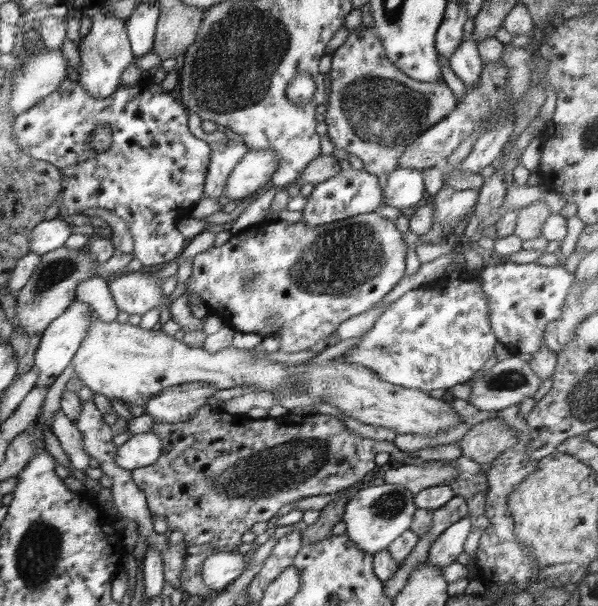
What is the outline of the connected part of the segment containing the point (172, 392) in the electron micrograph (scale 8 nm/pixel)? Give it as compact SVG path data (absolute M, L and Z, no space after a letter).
M205 383L167 387L145 404L145 412L157 422L180 423L189 420L206 403L206 399L217 391Z

